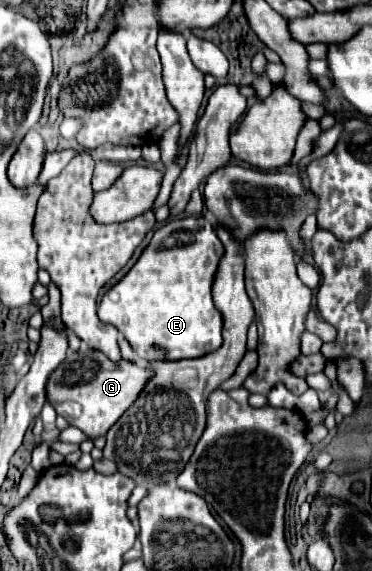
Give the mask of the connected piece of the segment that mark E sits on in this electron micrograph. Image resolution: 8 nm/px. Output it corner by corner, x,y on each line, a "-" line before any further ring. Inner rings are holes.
203,215
167,221
131,271
103,295
99,319
117,327
137,355
149,361
189,359
217,349
223,317
213,305
211,285
223,253
223,243

